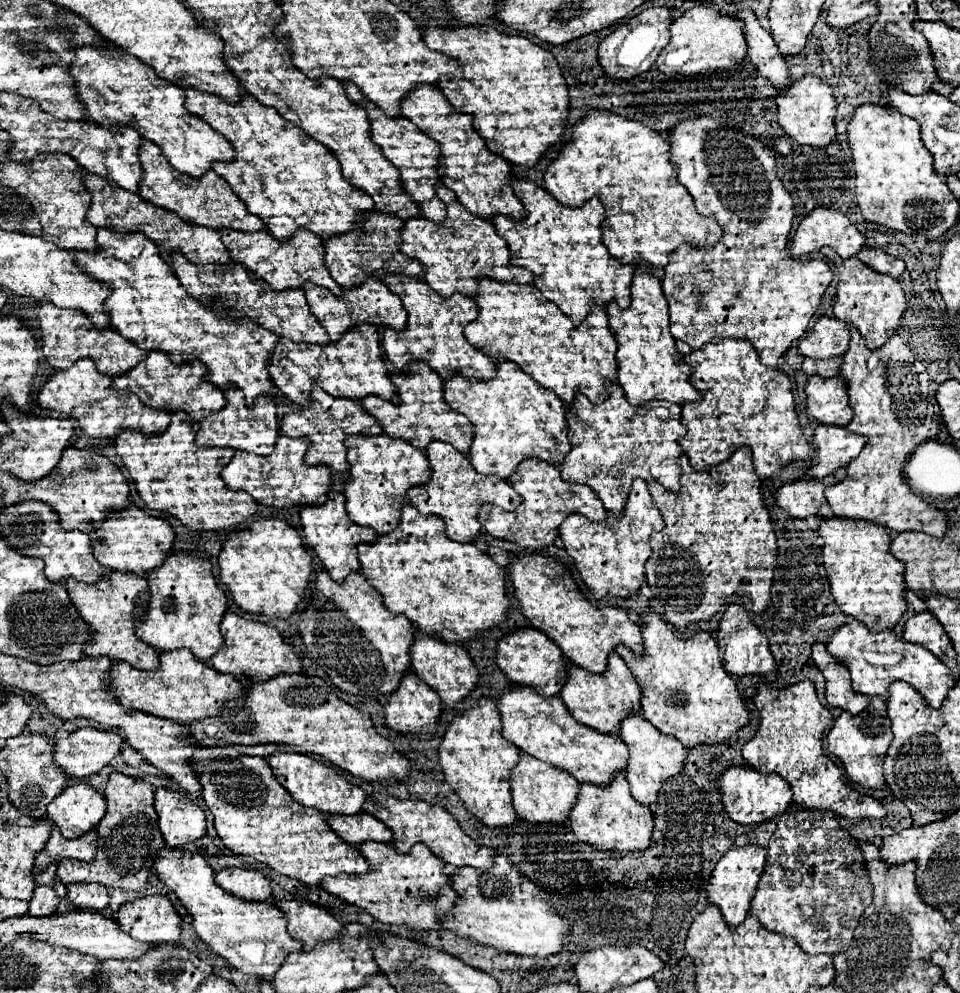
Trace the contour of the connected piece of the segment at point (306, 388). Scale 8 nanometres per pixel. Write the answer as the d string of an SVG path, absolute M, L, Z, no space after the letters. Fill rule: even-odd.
M367 326L367 336L357 328L357 332L349 332L345 340L327 346L313 346L313 344L293 344L291 340L279 338L277 348L269 362L269 374L281 394L303 406L311 406L311 390L313 386L323 388L331 396L361 400L365 396L379 396L389 402L399 402L397 388L389 378L389 370L383 362L381 350L381 330Z

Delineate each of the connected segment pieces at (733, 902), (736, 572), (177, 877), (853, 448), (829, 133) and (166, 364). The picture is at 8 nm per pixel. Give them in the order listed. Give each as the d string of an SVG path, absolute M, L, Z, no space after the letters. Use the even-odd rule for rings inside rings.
M743 846L743 848L731 848L715 864L711 878L709 878L709 884L707 884L707 900L711 904L719 906L723 920L729 924L729 928L737 928L745 920L745 916L749 914L749 904L751 904L751 898L755 896L755 888L757 888L761 872L763 872L765 858L767 858L765 848Z
M739 448L729 460L709 472L693 470L687 456L681 456L681 494L677 496L665 492L661 484L649 484L653 502L663 514L665 528L651 536L653 554L647 562L647 584L655 600L663 606L663 620L671 622L679 632L685 632L691 626L689 622L711 620L735 598L749 600L755 614L769 608L773 568L777 560L777 538L759 490L761 480L756 474L749 448Z
M163 848L157 852L153 864L161 882L165 882L179 898L179 902L187 908L189 916L193 916L193 928L197 936L221 958L229 960L229 964L245 974L255 976L273 976L285 958L291 952L303 948L299 940L287 936L287 920L285 914L271 902L251 902L241 900L215 884L215 872L205 862L201 854L181 850L181 848Z
M819 424L815 434L815 444L821 450L819 464L809 470L811 478L825 478L837 468L847 466L867 444L867 438L861 434L849 432L845 426Z
M807 74L795 82L791 82L783 92L775 96L779 108L779 126L799 144L809 144L813 148L827 146L835 140L835 112L837 102L833 96L833 88L825 84L821 78Z
M149 352L143 364L137 364L125 376L113 378L115 390L129 390L139 396L145 406L159 408L165 412L187 412L193 414L195 422L201 422L205 416L225 408L225 394L205 380L205 366L201 364L173 364L169 356L161 352Z

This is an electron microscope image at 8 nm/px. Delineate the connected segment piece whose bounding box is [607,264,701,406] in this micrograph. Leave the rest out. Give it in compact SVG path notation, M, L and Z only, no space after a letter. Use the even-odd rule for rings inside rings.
M639 264L631 286L631 306L621 310L615 302L609 304L609 326L619 342L619 384L625 390L629 404L647 404L649 400L669 400L675 404L701 400L701 392L691 384L693 370L685 364L683 354L675 348L675 338L669 332L669 308L661 290L661 282L649 276L649 266Z

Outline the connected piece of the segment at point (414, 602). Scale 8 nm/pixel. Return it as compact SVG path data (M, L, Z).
M407 504L395 532L357 550L361 572L381 592L387 610L405 614L423 634L463 644L481 640L485 632L507 620L505 570L475 544L449 540L445 524L435 516L423 516Z

